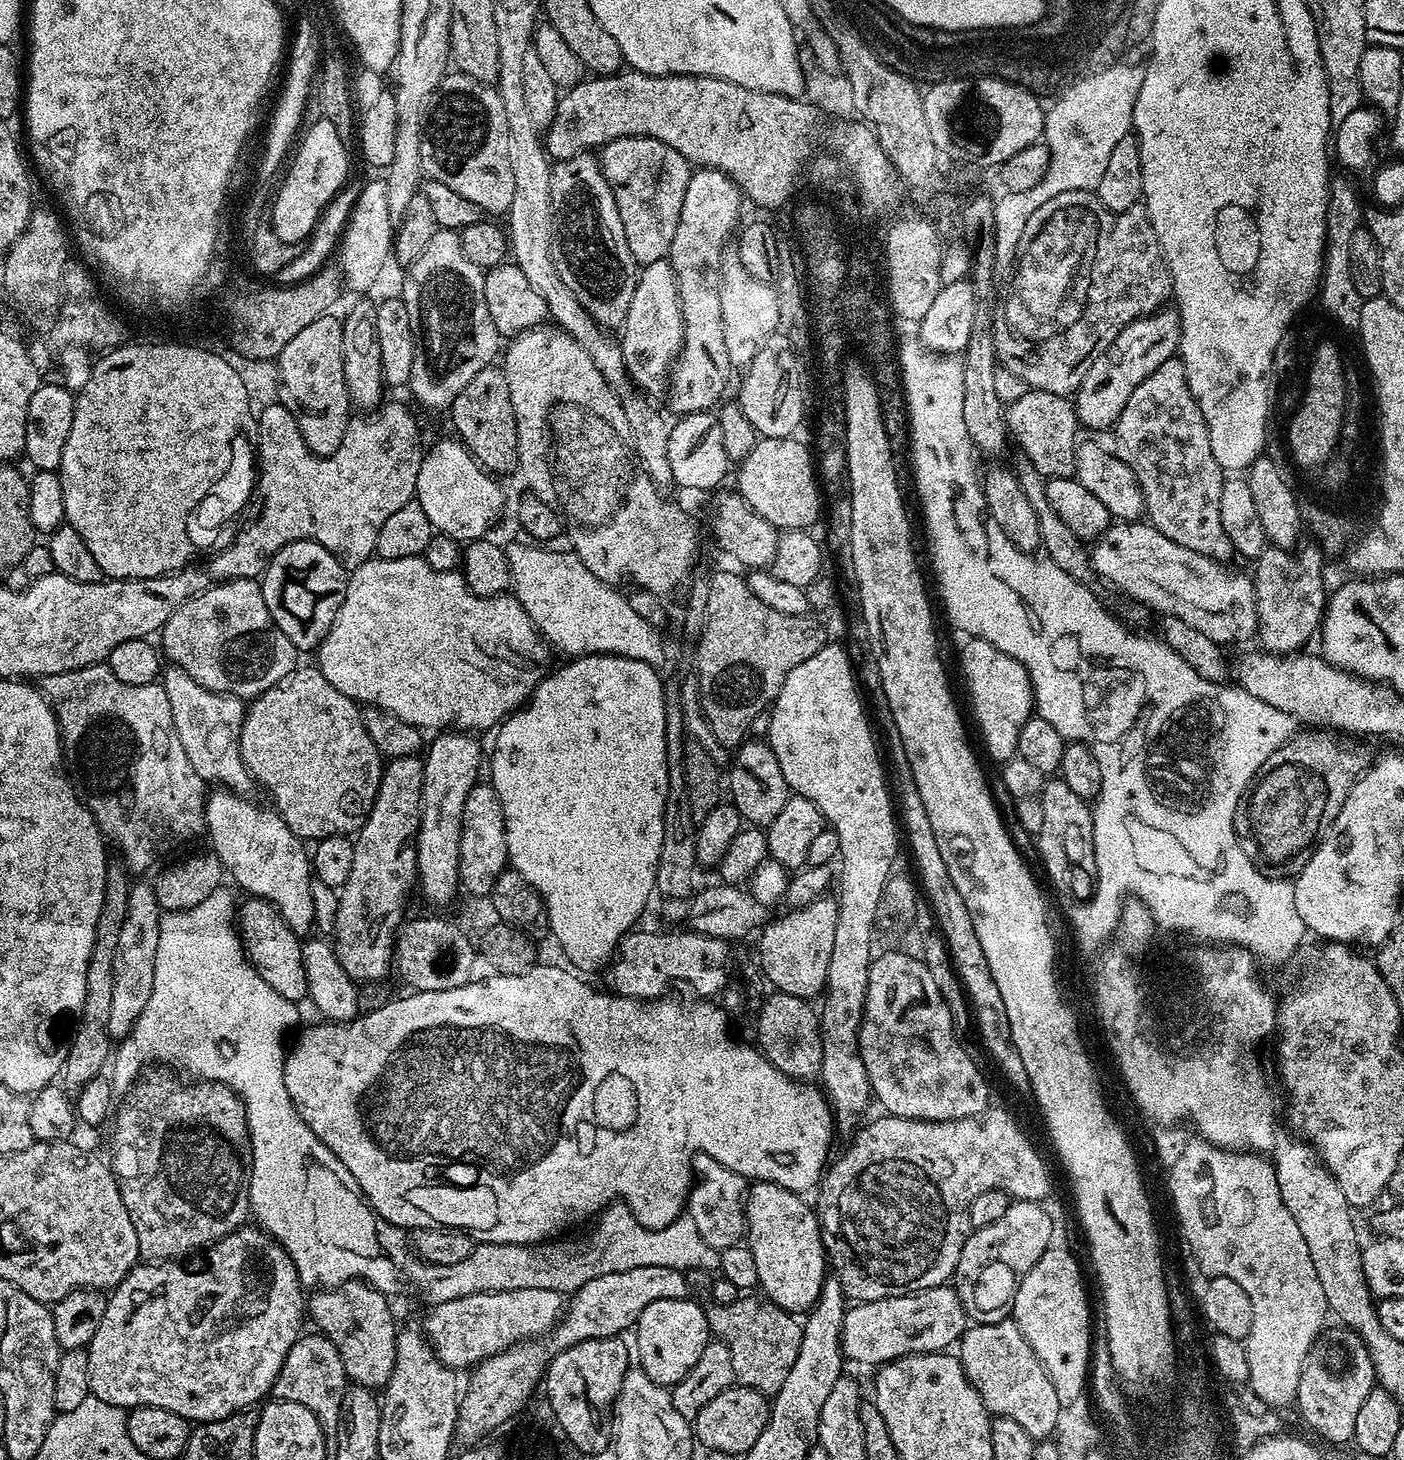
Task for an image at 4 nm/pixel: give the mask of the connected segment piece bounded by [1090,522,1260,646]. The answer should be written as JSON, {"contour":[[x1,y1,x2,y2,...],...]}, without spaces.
{"contour":[[1116,522,1109,527,1106,538,1091,549,1090,559,1097,577,1109,580,1120,592,1134,596,1139,605,1153,608,1164,616,1177,616,1182,622,1202,630,1206,638,1216,644,1229,646,1235,640,1248,640,1257,635,1260,615,1256,609,1256,586,1251,575,1243,576,1240,572,1231,572,1219,560,1211,560,1194,550,1178,546,1166,534,1152,527,1148,522]]}

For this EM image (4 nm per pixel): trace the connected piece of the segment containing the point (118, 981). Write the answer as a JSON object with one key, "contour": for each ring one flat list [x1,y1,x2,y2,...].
{"contour":[[133,883,128,890,126,922,122,922,122,935,118,937,118,950,114,950,114,994,110,1001,108,1032,114,1038,123,1038,132,1031,134,1022,146,1010,154,990,154,958,158,952,158,934,162,909,156,900,151,883]]}

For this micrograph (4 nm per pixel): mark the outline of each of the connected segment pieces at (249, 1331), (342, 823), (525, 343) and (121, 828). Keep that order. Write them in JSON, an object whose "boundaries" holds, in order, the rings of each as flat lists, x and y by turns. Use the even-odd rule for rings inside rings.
{"boundaries":[[[248,1227,237,1228,235,1232,223,1236,207,1249,208,1272,187,1272,180,1262,140,1262,121,1284,116,1285,114,1291,107,1297,106,1314,102,1314,102,1322,98,1330,94,1330,94,1338,86,1349,90,1362,91,1395,98,1397,102,1402,110,1402,125,1410,154,1406,170,1410,183,1420,205,1424,251,1409,264,1395,267,1397,271,1393,272,1384,282,1370,282,1362,286,1362,286,1354,302,1335,300,1323,306,1320,306,1292,300,1283,294,1262,286,1254,284,1247,277,1244,263,1228]],[[319,667,302,668,293,671,283,684,266,690,247,705,244,713,244,725,240,728,240,756,244,760,244,765,248,767,248,772,253,781,259,787,261,784,272,795,272,800,276,803,274,805,275,811,284,819,289,830,305,842,315,842,324,840,327,836,348,836,360,831,376,801,380,775,384,772,384,764,374,742,370,742,370,734,366,734,361,705,357,701,351,700,346,694,334,690,334,686,330,686,330,682,326,682,326,678,320,673]],[[541,326,535,330,520,333,507,345,502,356,502,367,506,374,506,382,510,382,510,402,514,402,514,418,516,419,516,429,518,430,518,451,520,451,519,471,524,471,524,480,529,484,531,495,542,498,550,507,555,508,560,513,563,523,566,525,566,534,572,540,572,551,604,584,609,586,624,586,628,584,637,589,648,589,654,594,667,597,667,592,672,592,680,583,687,581,693,575,692,567,696,564,696,551,700,548,700,540,696,537,696,528,692,525,692,520,680,508,671,508,664,501,661,489,655,480,647,472,638,467,636,459,636,447,632,441,632,431,630,422,626,422,626,410,622,410,620,399,612,393,612,388,602,378,598,366,594,366,594,358,580,345,576,339,568,335,563,330,547,332,547,327]],[[102,663,41,676,38,687,56,716,62,752,66,764,72,767,70,776,75,787,82,790,82,803,96,819,105,841,116,843,117,850,124,855,123,867,129,873,146,871,175,844,184,844,205,831,206,784,194,766,190,766,190,758,186,758,186,750,182,750,182,742,178,742,174,718,170,714,170,698,163,683,130,686,118,682,107,663]]]}

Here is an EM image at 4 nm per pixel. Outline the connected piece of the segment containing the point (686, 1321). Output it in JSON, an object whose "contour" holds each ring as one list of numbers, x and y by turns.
{"contour":[[689,1298,686,1300,659,1300,658,1302,650,1302,650,1306,646,1306,646,1310,642,1310,642,1314,635,1322,635,1359,636,1356,640,1359,637,1360,638,1366,656,1384,671,1386,676,1384,682,1378,686,1378,690,1366,694,1366,694,1362,698,1362,698,1358,702,1355,702,1350,708,1345,710,1339,708,1318,705,1309,703,1307,699,1308,699,1306,695,1304,694,1300,695,1299]]}

